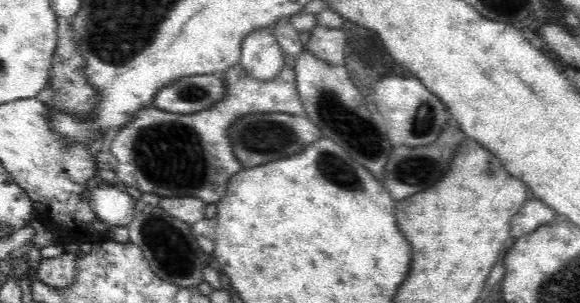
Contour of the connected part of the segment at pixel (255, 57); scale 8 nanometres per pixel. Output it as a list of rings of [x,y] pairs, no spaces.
[[[271,28],[259,29],[245,36],[241,48],[240,65],[255,79],[271,81],[285,68],[284,51]]]

